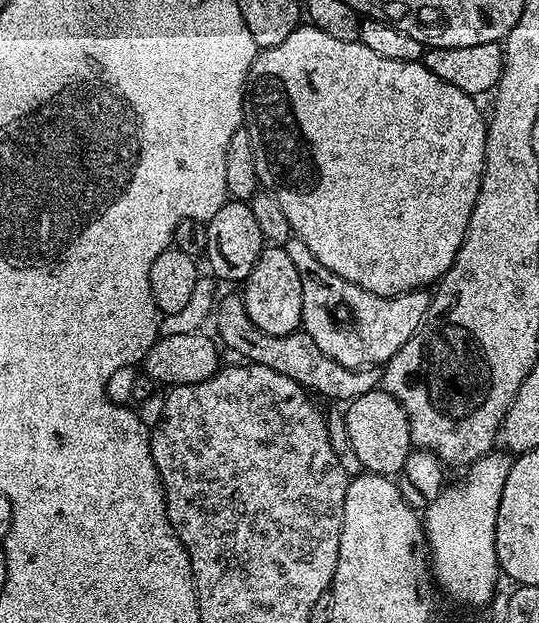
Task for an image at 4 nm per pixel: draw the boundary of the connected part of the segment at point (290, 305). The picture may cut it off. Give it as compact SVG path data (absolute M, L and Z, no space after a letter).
M263 246L256 265L252 265L252 273L248 273L241 284L240 294L248 309L248 317L252 317L252 325L264 329L264 333L287 335L301 328L304 293L300 273L296 273L296 265L292 265L292 257L288 257L285 246Z

